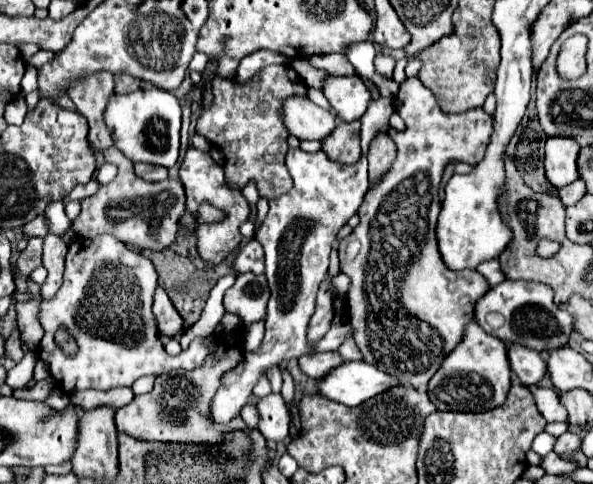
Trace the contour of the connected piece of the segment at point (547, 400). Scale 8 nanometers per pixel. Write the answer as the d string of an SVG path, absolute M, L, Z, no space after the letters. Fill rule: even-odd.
M526 386L526 388L534 394L534 402L548 422L558 422L568 418L566 408L562 406L554 388L546 388L546 386Z

